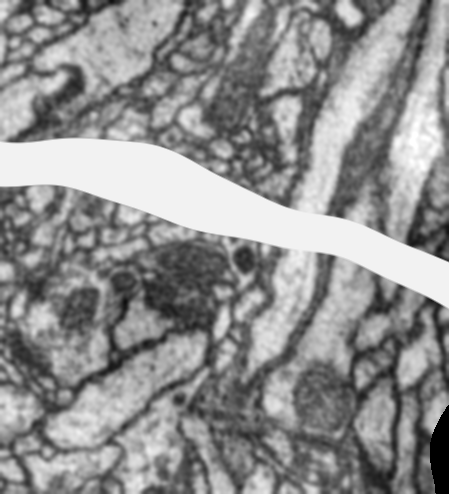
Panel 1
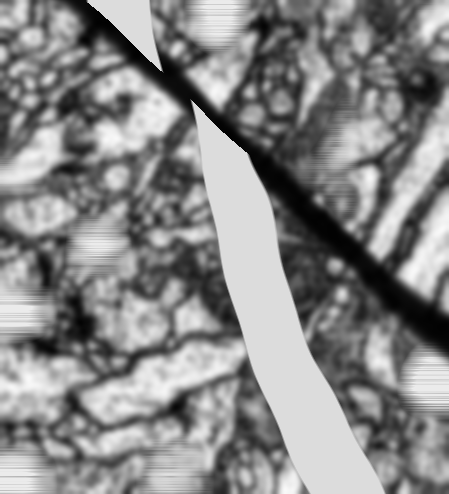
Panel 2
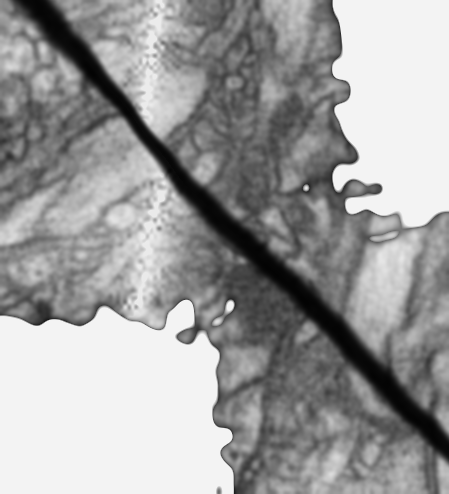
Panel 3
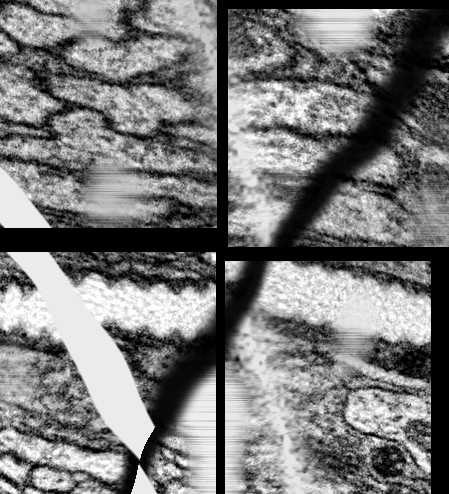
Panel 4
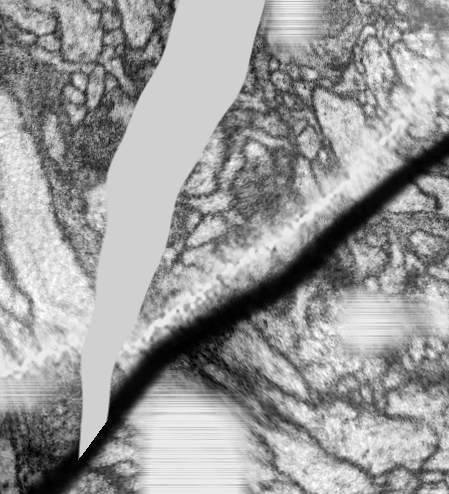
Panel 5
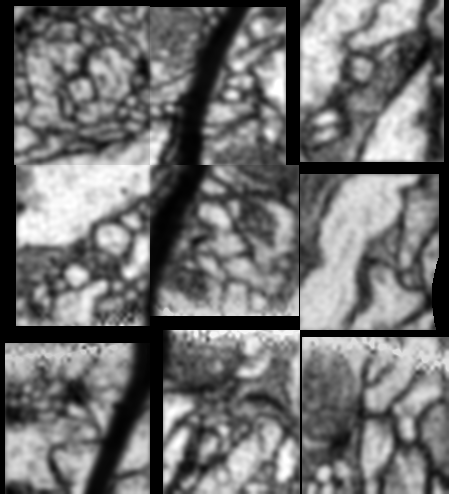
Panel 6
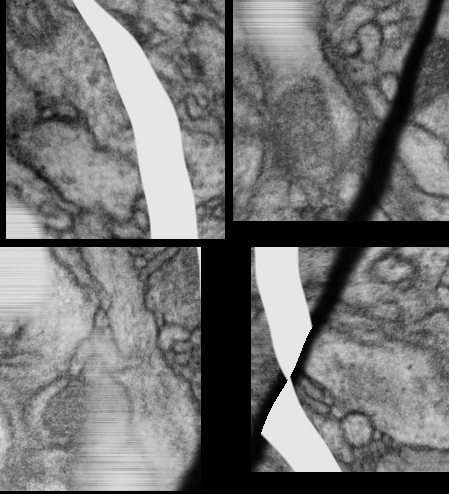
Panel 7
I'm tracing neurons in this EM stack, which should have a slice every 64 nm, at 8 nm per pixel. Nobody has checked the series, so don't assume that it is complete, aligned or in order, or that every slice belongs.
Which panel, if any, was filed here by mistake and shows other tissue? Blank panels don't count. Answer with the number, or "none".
4

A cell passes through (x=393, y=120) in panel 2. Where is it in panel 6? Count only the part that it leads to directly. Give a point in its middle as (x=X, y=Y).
(x=272, y=123)

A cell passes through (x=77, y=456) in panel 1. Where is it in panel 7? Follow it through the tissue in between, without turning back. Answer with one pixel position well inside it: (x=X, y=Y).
(x=423, y=156)

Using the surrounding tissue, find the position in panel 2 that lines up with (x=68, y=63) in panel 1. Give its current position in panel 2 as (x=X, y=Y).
(x=134, y=88)

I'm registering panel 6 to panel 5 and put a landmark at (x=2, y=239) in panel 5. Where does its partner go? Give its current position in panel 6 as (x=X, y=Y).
(x=365, y=292)

